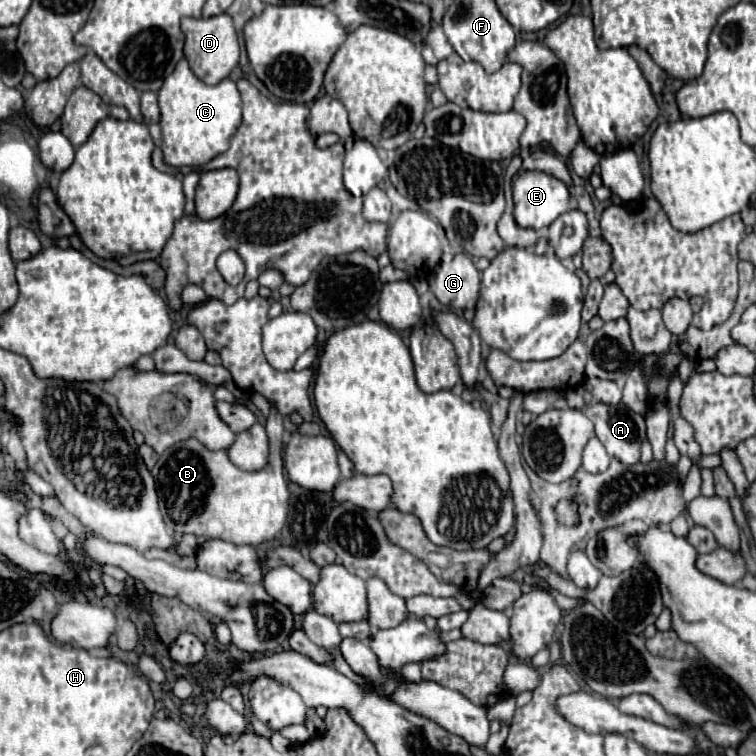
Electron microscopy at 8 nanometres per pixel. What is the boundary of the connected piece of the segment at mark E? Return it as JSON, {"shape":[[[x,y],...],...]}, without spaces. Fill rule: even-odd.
{"shape":[[[521,171],[513,183],[513,201],[515,201],[515,221],[519,227],[543,229],[549,227],[559,215],[567,213],[573,207],[569,189],[563,181],[547,175],[543,171]]]}

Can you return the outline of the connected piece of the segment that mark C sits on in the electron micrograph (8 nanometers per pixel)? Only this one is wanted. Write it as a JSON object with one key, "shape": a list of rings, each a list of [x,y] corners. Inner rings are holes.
{"shape":[[[181,59],[157,95],[161,109],[159,125],[163,129],[161,149],[167,165],[205,165],[229,149],[231,137],[241,125],[241,95],[235,81],[223,79],[217,85],[207,85],[195,77],[187,59]]]}

